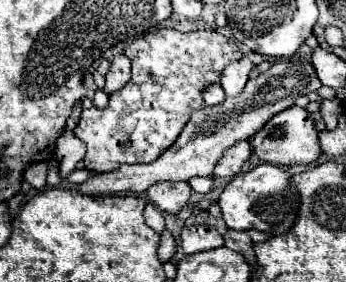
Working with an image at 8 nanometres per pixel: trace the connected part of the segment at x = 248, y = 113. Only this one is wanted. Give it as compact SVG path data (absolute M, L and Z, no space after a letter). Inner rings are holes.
M284 59L276 61L266 73L260 73L256 79L250 79L244 91L238 97L226 97L222 105L206 107L194 111L186 127L182 129L178 141L158 157L158 161L148 165L122 165L116 171L108 173L94 173L84 183L76 185L80 193L86 195L114 195L114 193L142 193L150 185L158 181L188 181L190 177L208 177L212 175L216 163L220 161L222 153L230 149L236 141L250 139L258 133L276 113L294 105L300 95L308 95L310 91L320 89L318 75L314 65L302 59Z

